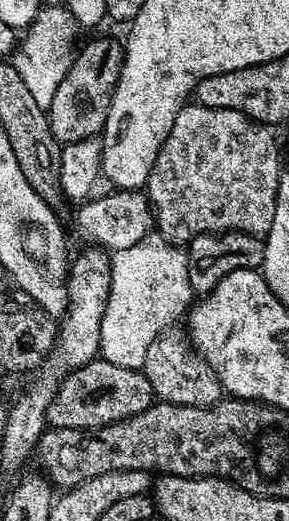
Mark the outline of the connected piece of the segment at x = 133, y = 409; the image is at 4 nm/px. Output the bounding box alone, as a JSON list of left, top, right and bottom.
[45,357,155,430]

